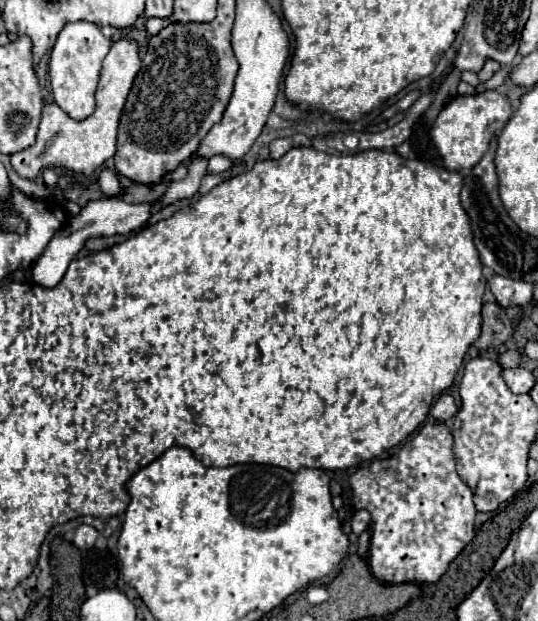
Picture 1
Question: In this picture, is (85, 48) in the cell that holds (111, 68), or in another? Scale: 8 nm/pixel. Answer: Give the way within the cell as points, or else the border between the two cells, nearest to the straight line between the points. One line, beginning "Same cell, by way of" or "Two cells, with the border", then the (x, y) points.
Two cells, with the border (88, 118), (95, 111), (95, 94), (98, 88), (100, 71), (102, 63), (106, 55), (108, 55), (108, 51), (110, 51), (111, 42)

